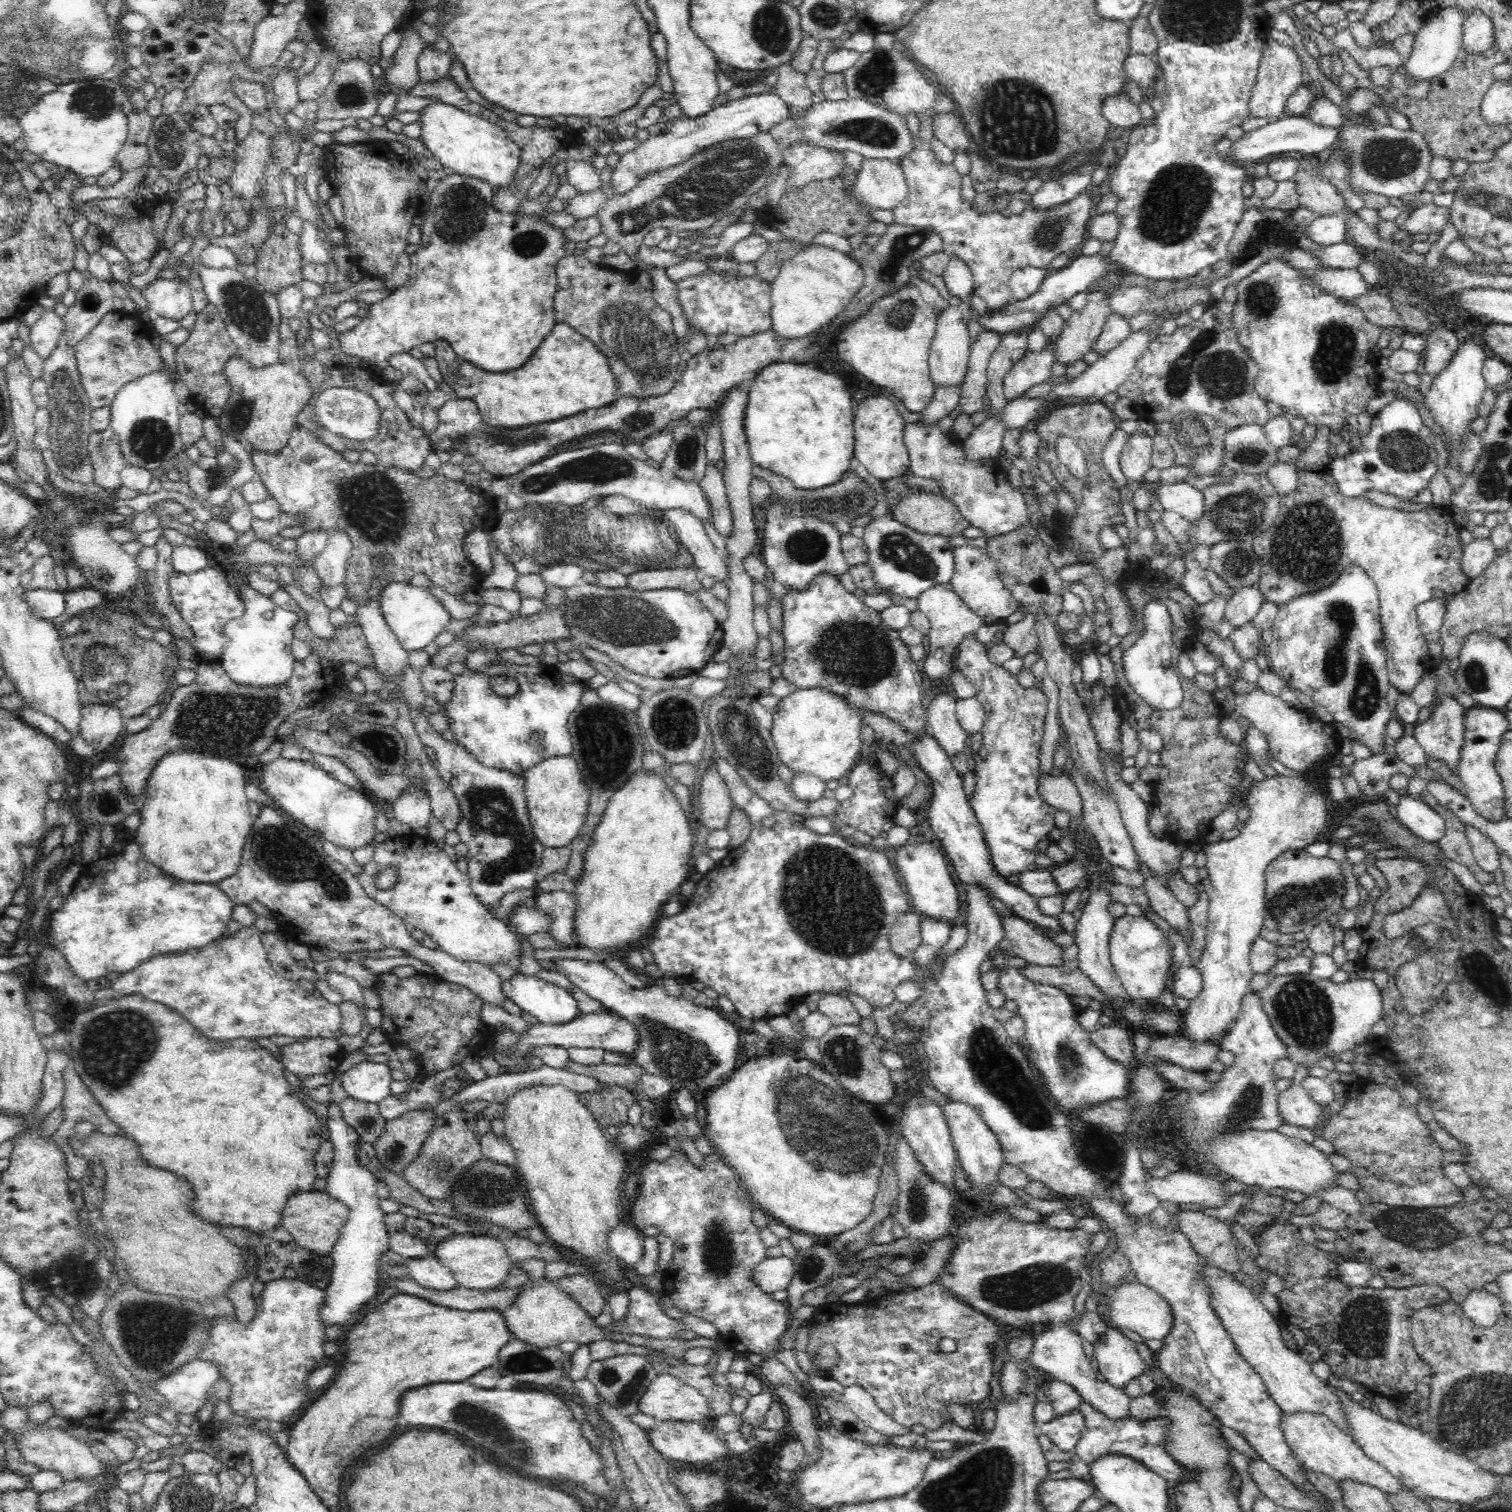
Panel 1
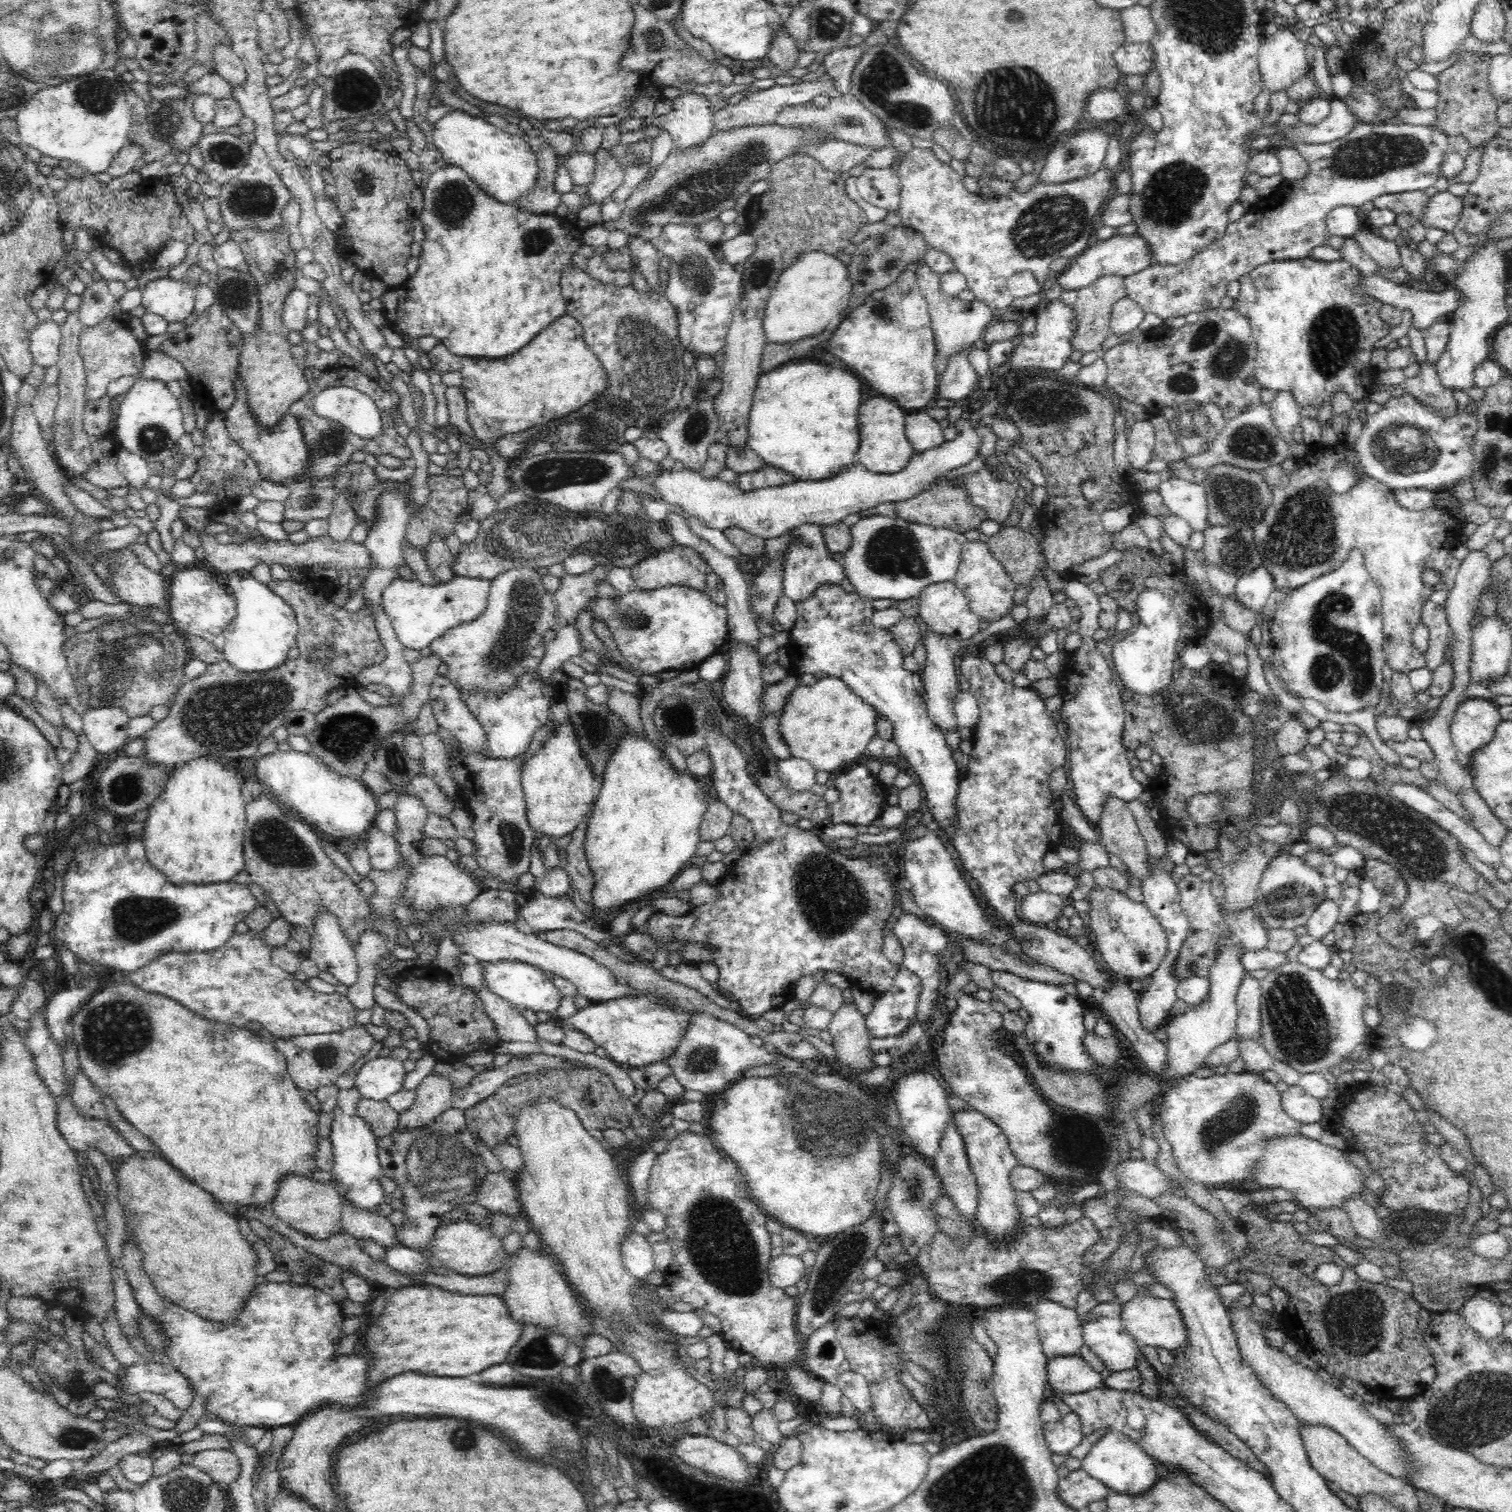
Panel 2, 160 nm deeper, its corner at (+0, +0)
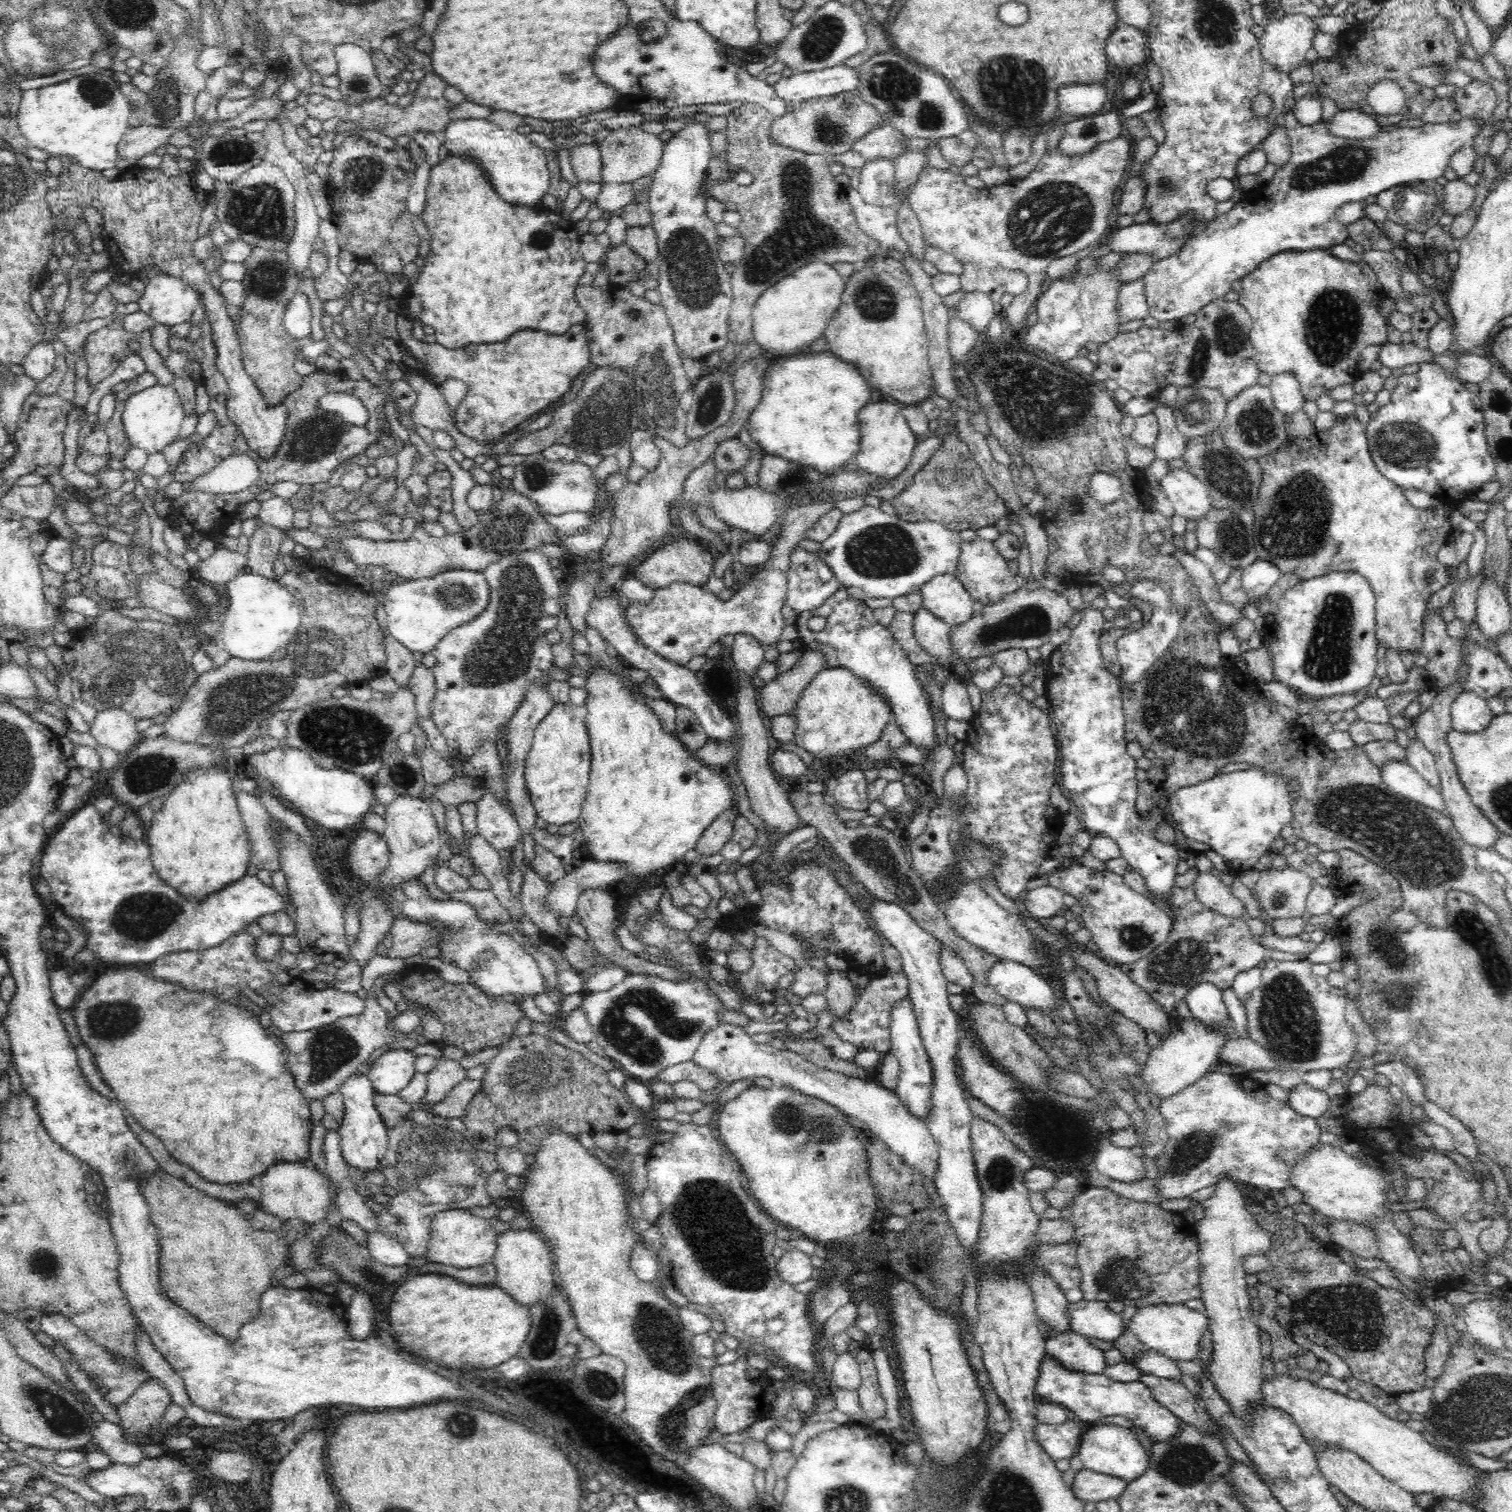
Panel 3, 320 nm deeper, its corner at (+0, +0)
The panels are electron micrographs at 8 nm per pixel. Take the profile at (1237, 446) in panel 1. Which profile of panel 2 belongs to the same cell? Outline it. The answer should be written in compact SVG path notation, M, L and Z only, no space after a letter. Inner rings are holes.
M1260 401L1248 405L1240 414L1228 419L1220 434L1214 438L1211 449L1194 457L1186 457L1184 461L1193 469L1207 471L1216 464L1230 464L1244 470L1262 471L1268 466L1281 464L1291 459L1289 446L1280 431L1274 425L1274 419L1270 414L1270 405Z

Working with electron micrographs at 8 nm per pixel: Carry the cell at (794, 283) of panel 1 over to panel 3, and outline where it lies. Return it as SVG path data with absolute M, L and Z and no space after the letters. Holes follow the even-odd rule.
M820 261L804 264L789 275L784 275L777 283L770 285L770 288L767 288L754 303L751 316L753 341L760 344L763 353L771 356L772 354L778 354L778 356L792 354L792 352L808 348L826 330L830 319L840 306L844 287L845 282L842 279L842 274L839 274L832 264Z

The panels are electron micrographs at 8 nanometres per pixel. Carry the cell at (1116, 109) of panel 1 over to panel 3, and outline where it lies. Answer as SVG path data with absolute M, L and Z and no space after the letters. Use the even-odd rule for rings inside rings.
M1102 83L1075 84L1057 90L1060 112L1087 118L1101 114L1106 104L1106 87Z

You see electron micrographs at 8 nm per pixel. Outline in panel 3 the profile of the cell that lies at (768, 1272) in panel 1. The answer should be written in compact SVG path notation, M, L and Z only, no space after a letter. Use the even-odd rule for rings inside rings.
M793 1248L777 1259L776 1269L784 1282L794 1285L816 1276L817 1269L812 1265L810 1257Z

